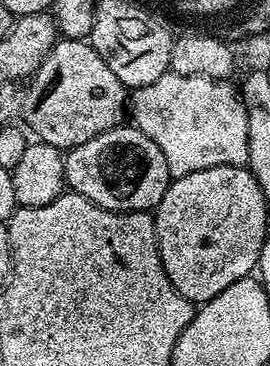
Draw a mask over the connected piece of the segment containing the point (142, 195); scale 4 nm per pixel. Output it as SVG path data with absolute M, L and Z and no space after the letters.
M121 125L110 129L106 133L102 133L98 137L94 137L90 141L86 141L86 145L78 145L77 147L71 148L64 156L64 181L65 184L75 194L86 197L94 205L98 205L102 209L110 209L111 211L147 211L151 212L156 206L162 201L162 197L166 193L168 184L170 182L170 176L166 169L166 157L162 157L162 149L158 149L158 145L154 145L154 141L150 141L150 137L146 137L146 133L142 133L138 130L135 125Z

